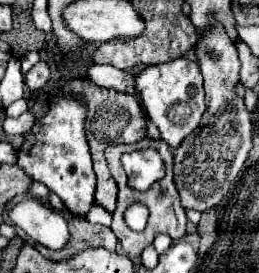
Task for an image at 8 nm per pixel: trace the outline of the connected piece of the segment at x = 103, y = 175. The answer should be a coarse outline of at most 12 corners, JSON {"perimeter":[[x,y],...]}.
{"perimeter":[[66,81],[52,97],[88,105],[86,139],[98,177],[96,203],[116,209],[118,187],[104,143],[138,143],[146,123],[132,95]]}

